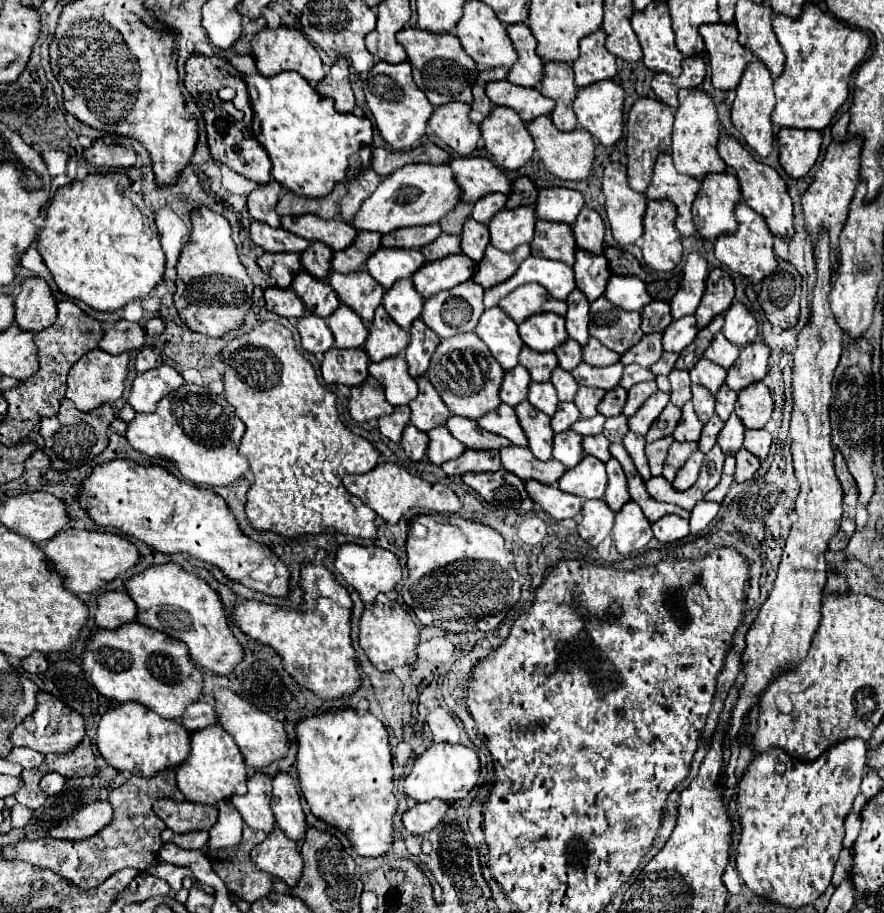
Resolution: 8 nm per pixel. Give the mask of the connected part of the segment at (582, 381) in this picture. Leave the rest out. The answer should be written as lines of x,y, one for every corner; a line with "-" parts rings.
580,363
570,373
572,373
572,377
576,379
578,385
598,387
598,389
610,391
620,383
622,371
624,371
622,363
614,363
614,365
608,365
608,367
594,367
594,365
588,365
588,363

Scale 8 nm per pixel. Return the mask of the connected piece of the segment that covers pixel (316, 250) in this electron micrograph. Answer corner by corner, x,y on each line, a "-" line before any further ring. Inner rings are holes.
310,243
308,249
302,253
304,269
322,281
328,279
330,275
330,269
332,269
330,259
332,259
332,249
326,247
324,243

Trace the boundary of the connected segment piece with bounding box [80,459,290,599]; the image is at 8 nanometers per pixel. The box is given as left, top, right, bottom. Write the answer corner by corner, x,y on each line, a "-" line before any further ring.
114,459
94,467
94,473
80,489
82,509
100,527
114,527
160,553
188,553
218,567
224,577
252,591
282,599
290,595
290,573
286,565
270,547
242,533
230,507
214,491
180,481
164,467
138,465
128,459

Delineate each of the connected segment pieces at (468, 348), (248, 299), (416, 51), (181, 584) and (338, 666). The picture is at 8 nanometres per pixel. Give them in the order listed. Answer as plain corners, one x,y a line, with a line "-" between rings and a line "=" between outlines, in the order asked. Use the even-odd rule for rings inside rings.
462,333
450,339
442,339
432,355
426,375
434,389
442,395
452,415
478,419
482,413
492,411
502,403
498,391
504,379
504,371
498,367
498,363
494,363
494,357
490,351
486,351
486,345
476,337
476,333
=
206,207
194,211
192,235
178,257
176,271
178,289
174,293
174,303
182,323
190,331
208,337
222,337
244,323
244,317
252,309
254,283
238,259
230,223
222,215
206,211
=
404,27
396,35
398,43
404,45
410,65
412,65
412,75
414,83
426,93
428,101
434,107
452,103
452,101
462,101
462,103
472,103
472,87
478,77
478,67
474,59
462,49
460,39
452,33
432,33
432,31
422,31
414,27
=
166,563
128,579
126,591
138,605
138,623
184,641
200,667
216,675
230,675
242,661
244,649
228,629
228,611
220,595
198,575
184,571
176,563
=
304,565
300,585
304,589
304,603
300,611
240,599
234,607
234,621
248,637
276,649
282,657
284,669
296,679
296,683
310,689
320,699
332,701
352,695
362,685
356,651
350,639
352,599
322,565

